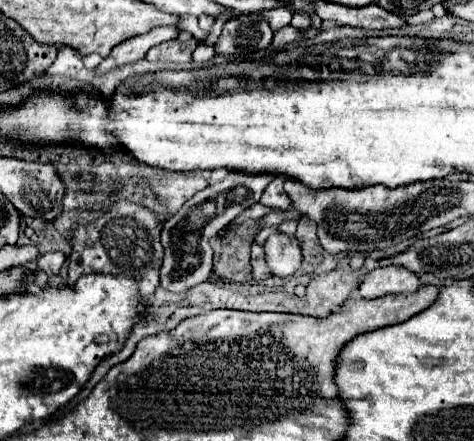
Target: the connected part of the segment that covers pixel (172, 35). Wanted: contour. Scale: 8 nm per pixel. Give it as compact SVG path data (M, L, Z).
M159 26L159 28L153 28L151 32L147 32L143 36L135 36L131 40L125 40L111 50L111 54L101 62L101 66L95 72L105 74L113 66L123 66L123 64L141 60L141 58L145 58L149 48L153 48L165 40L175 40L179 36L179 32L181 30L177 26Z

